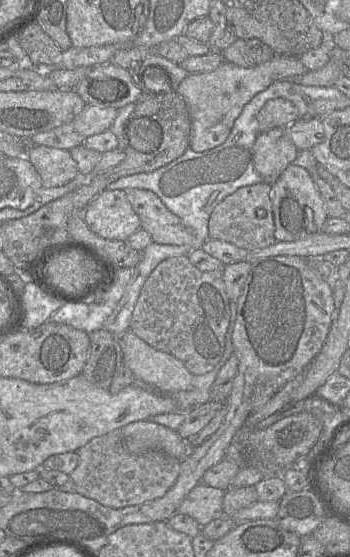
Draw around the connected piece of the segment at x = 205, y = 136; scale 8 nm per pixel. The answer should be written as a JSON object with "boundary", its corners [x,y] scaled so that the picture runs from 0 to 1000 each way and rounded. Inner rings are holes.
{"boundary":[[[786,97],[774,108],[717,122],[637,111],[609,127],[540,133],[511,151],[506,162],[531,183],[546,215],[540,264],[557,273],[583,273],[629,262],[651,248],[694,192],[731,169],[789,145],[869,133],[877,127],[851,101]]]}

